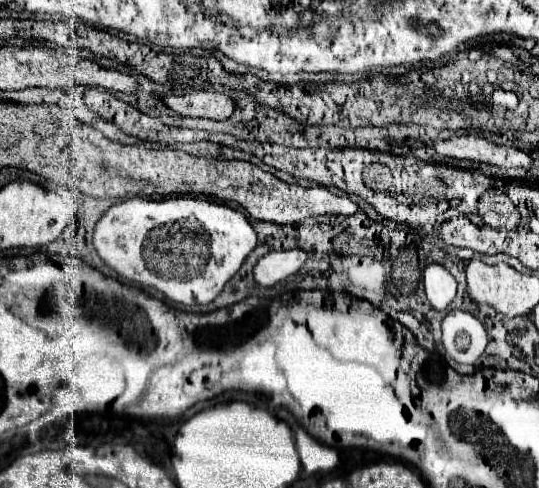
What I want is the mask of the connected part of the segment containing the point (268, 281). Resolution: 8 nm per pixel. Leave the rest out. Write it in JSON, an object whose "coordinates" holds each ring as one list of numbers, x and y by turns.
{"coordinates":[[288,249,288,251,272,251,266,253,252,269,254,281,260,287,270,287,288,275,300,271,306,261,306,253,302,249]]}

